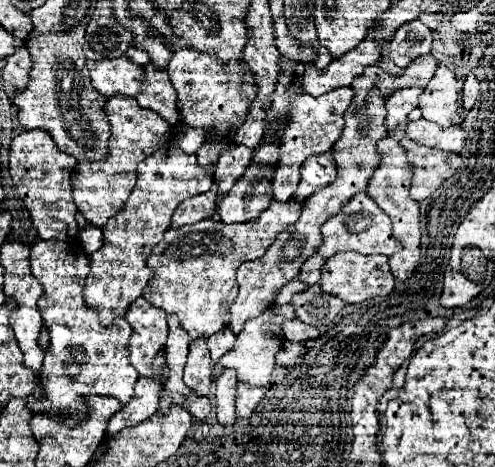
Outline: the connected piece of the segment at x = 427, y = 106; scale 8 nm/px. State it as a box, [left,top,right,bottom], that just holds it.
[419,63,463,127]

